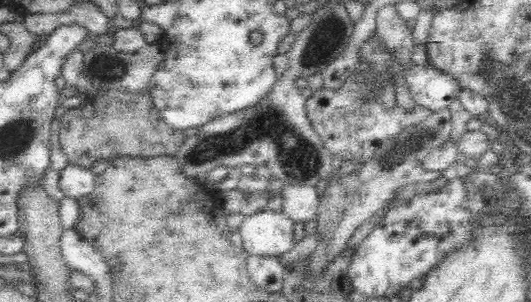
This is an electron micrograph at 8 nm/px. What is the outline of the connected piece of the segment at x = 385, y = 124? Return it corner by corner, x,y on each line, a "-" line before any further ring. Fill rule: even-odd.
354,72
350,73
350,78
340,88
339,91
332,91
322,87
315,91
306,102
308,119
312,122
316,133
322,138
326,149
331,155
337,156
337,162
344,160
364,163
374,157
378,147
386,140
405,127
422,121
431,113
429,109
418,105
410,111
403,109
398,104
392,108
386,108
382,103
365,105
364,100
356,99
355,92
358,91
358,88

